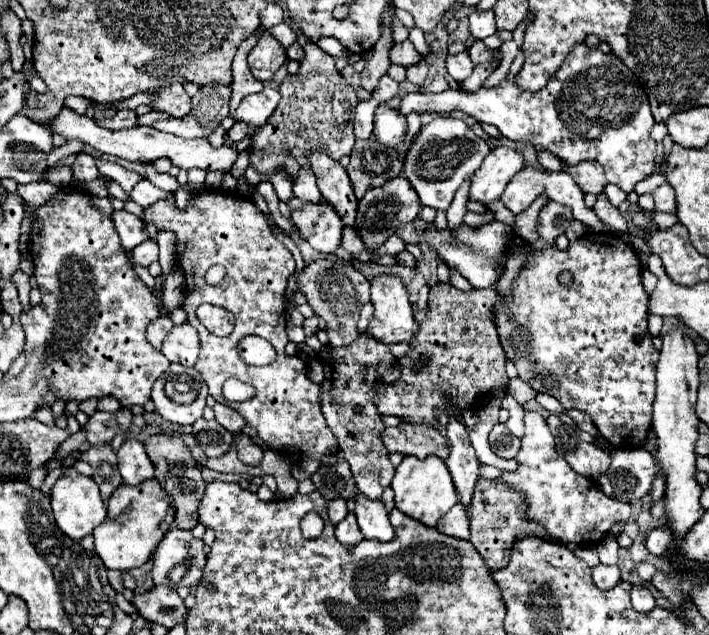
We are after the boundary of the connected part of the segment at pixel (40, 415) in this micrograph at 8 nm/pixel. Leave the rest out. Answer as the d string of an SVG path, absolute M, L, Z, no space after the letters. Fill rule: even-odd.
M42 404L36 412L34 412L34 418L40 420L42 424L48 424L48 426L54 426L54 414L52 414L52 408L48 404Z

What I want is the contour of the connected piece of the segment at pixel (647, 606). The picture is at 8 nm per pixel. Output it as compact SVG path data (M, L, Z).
M632 586L632 606L638 610L638 612L648 612L656 606L654 602L654 596L650 594L650 590L646 586Z

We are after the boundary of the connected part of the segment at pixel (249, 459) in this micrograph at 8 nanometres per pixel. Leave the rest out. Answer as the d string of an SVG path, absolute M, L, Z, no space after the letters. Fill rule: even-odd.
M240 436L238 438L238 458L244 462L244 464L250 464L250 466L258 466L262 462L262 456L264 452L250 442L248 436Z

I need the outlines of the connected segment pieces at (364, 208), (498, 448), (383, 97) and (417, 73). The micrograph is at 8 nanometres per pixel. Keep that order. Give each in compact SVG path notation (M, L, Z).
M396 176L388 180L384 186L372 188L364 194L364 198L358 202L358 216L356 216L356 226L358 226L358 236L364 240L366 246L370 248L380 248L402 224L414 222L420 212L420 200L416 196L416 190L404 176Z
M498 422L490 432L490 448L500 458L512 458L520 448L520 440L514 434L510 434L506 424Z
M384 74L380 80L378 80L378 86L376 86L376 94L372 96L376 102L386 102L390 98L394 98L398 94L398 82L394 82L388 74Z
M420 60L418 64L412 64L406 68L406 80L416 86L422 86L426 80L426 72L428 72L428 64L424 60Z

